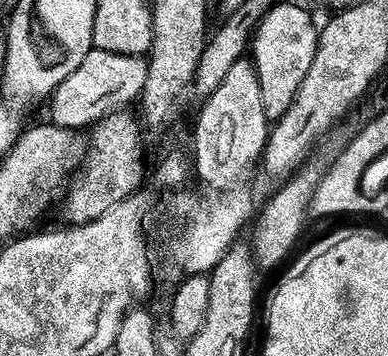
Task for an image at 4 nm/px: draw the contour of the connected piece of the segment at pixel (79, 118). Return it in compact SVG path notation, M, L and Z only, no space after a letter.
M99 48L90 49L85 58L81 60L80 66L72 74L68 74L68 78L64 78L64 82L59 88L54 89L50 96L50 120L51 123L61 128L81 129L81 124L85 126L93 125L97 120L101 120L108 113L114 113L127 109L130 100L137 101L142 90L142 81L145 77L147 65L136 56L115 56L109 52L101 52Z

